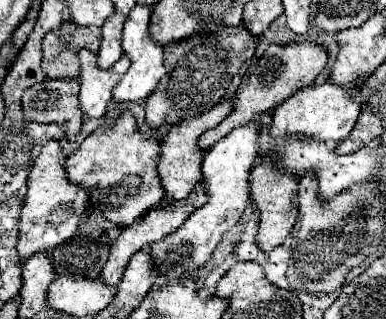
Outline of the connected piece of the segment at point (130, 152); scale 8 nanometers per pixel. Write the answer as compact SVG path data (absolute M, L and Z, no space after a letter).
M123 111L111 127L95 129L81 147L67 157L67 173L73 183L79 183L89 191L99 189L105 217L119 227L127 227L139 215L145 215L151 207L157 207L163 201L165 189L157 173L159 157L161 137L143 135L137 127L135 115Z

